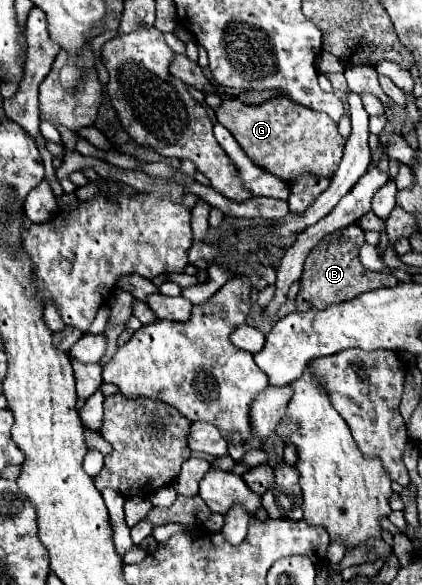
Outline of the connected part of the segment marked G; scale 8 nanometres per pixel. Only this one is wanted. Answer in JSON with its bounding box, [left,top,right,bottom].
[216,96,344,182]

